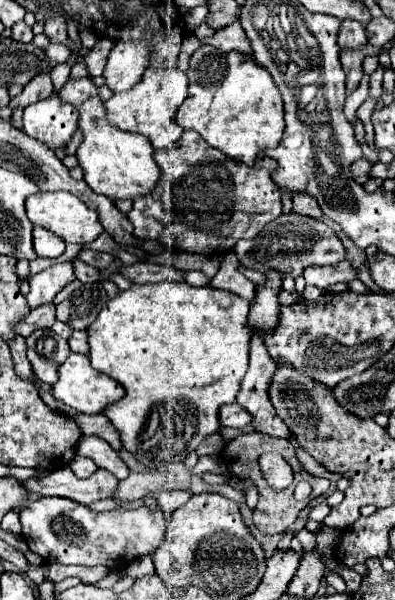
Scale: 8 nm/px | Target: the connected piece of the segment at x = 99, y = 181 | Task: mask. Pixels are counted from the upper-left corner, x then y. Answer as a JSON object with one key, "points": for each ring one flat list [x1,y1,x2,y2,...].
{"points":[[68,78,62,90,58,92,60,100,72,104,80,112,80,130,84,134,76,158,78,166,84,170,86,184,112,200,118,198,136,198,148,194,160,180,160,166,154,160,154,148,150,140,142,134,124,132,112,126,106,118,104,100,98,96,98,88,92,84,92,78]]}

